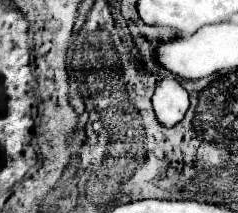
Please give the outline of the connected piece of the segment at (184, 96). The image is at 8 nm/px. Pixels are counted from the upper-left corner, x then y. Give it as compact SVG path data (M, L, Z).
M163 78L155 86L153 108L165 126L175 126L189 108L189 94L177 78Z

